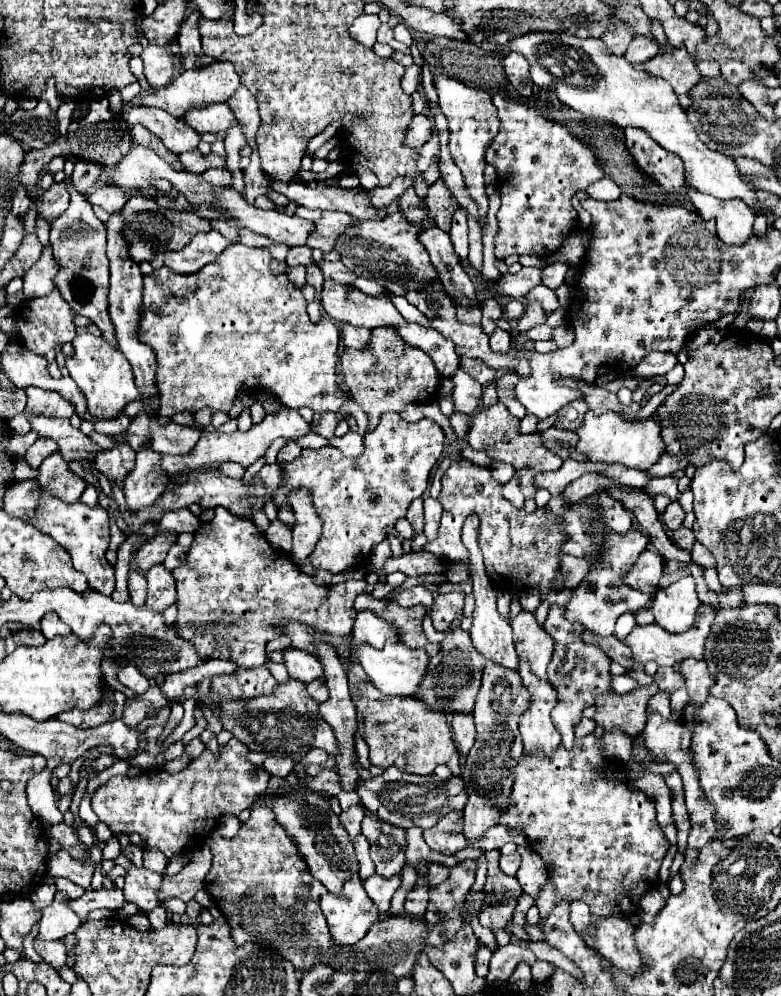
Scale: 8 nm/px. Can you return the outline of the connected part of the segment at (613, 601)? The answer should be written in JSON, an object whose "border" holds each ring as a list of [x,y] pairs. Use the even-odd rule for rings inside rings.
{"border":[[[629,530],[627,534],[611,534],[605,532],[601,540],[601,554],[593,560],[587,576],[575,588],[571,600],[563,606],[565,618],[571,622],[581,622],[587,630],[599,636],[611,636],[615,630],[615,622],[625,612],[637,612],[651,606],[652,597],[625,585],[623,576],[635,564],[637,556],[647,548],[649,538],[641,530]]]}

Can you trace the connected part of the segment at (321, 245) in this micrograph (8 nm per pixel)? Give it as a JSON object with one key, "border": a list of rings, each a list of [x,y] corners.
{"border":[[[323,212],[323,218],[315,222],[315,230],[309,236],[309,246],[319,248],[325,254],[329,254],[335,246],[335,240],[353,224],[361,222],[359,218],[353,218],[347,212]]]}

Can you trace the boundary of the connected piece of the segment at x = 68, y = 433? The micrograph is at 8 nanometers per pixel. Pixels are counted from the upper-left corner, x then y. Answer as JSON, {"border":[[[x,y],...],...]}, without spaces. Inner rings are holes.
{"border":[[[31,416],[31,428],[39,432],[41,438],[53,438],[59,444],[59,452],[67,460],[87,460],[91,462],[91,454],[97,454],[101,448],[91,442],[89,436],[81,434],[79,430],[71,428],[67,418],[53,418],[53,416]]]}

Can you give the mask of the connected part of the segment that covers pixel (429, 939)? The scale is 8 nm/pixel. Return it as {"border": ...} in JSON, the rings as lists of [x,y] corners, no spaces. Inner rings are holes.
{"border":[[[257,802],[251,808],[251,818],[241,826],[235,838],[225,840],[219,834],[207,838],[207,846],[213,852],[211,868],[205,876],[205,890],[217,900],[217,906],[225,914],[231,936],[237,944],[265,942],[275,946],[277,952],[285,954],[297,970],[313,968],[315,964],[327,964],[335,970],[385,970],[395,978],[409,976],[417,962],[417,956],[427,948],[443,948],[445,942],[453,940],[455,934],[469,922],[471,916],[483,912],[489,904],[489,896],[477,894],[467,896],[461,908],[449,910],[437,926],[429,926],[425,918],[391,916],[385,922],[371,926],[367,936],[355,946],[337,946],[329,938],[327,922],[319,906],[319,898],[325,894],[325,886],[309,874],[309,868],[299,854],[295,840],[275,820],[273,810]]]}

